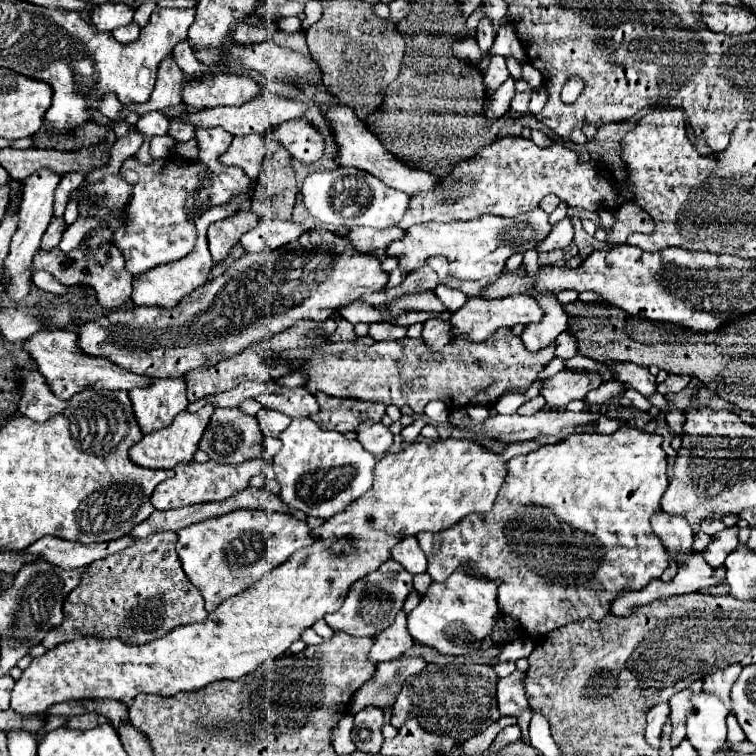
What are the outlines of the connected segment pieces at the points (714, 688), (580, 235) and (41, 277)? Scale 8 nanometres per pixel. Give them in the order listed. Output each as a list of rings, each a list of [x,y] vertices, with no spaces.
[[[731,664],[723,670],[715,670],[713,674],[709,674],[709,684],[703,686],[703,690],[707,692],[717,692],[717,696],[721,696],[721,700],[725,700],[727,706],[731,706],[729,700],[729,688],[733,686],[733,682],[737,680],[737,676],[741,674],[743,666],[741,664]]]
[[[571,216],[571,222],[575,226],[575,244],[579,248],[579,256],[581,260],[585,260],[589,254],[593,254],[595,250],[605,250],[605,244],[597,242],[593,236],[589,236],[583,226],[581,226],[581,220],[577,216]]]
[[[43,270],[33,274],[33,284],[35,284],[39,290],[49,292],[49,294],[53,294],[53,296],[65,296],[65,294],[67,294],[67,288],[65,288],[61,282],[57,282],[49,272],[43,272]]]

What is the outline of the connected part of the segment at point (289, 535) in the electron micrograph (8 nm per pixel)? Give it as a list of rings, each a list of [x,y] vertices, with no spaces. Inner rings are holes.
[[[235,510],[219,518],[201,520],[183,528],[177,542],[177,554],[183,562],[183,572],[201,592],[205,610],[213,612],[223,600],[249,590],[271,568],[283,564],[291,554],[313,542],[311,528],[293,518],[257,510]]]

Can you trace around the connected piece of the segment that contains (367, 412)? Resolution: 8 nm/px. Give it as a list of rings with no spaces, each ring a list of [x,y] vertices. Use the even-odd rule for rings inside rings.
[[[325,394],[315,396],[321,406],[315,422],[325,430],[351,432],[361,420],[379,422],[385,414],[385,404],[357,404],[357,400],[337,400]]]

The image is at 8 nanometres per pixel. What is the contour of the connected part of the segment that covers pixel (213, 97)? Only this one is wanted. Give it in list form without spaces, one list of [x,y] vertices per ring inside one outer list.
[[[203,74],[195,82],[183,82],[183,102],[195,108],[203,106],[241,106],[263,94],[263,88],[249,76],[209,76]]]

